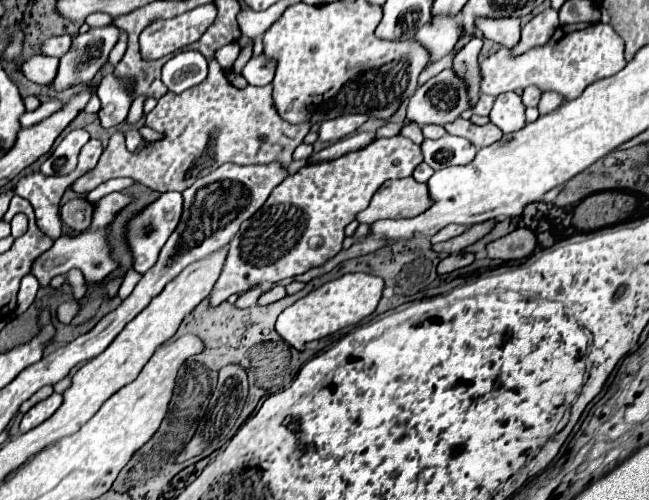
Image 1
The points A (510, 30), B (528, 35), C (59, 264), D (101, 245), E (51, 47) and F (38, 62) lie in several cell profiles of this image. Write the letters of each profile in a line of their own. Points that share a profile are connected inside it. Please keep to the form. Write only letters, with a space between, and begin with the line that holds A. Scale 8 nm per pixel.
A
B
C D
E
F

